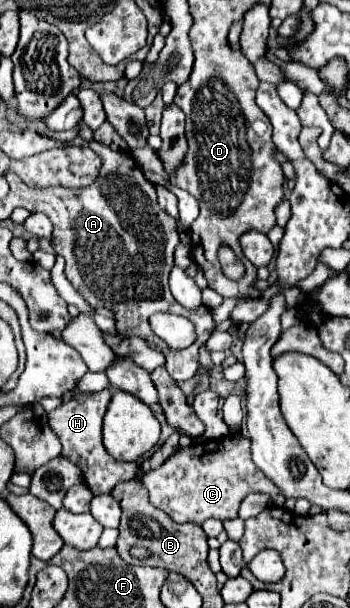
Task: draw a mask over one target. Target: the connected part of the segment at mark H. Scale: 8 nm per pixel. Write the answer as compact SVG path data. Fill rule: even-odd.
M107 387L97 393L83 393L77 399L63 403L61 407L57 407L55 411L49 413L49 425L59 435L61 445L63 445L61 455L65 459L73 461L83 471L83 481L95 495L111 493L111 489L117 483L133 479L139 471L137 463L117 461L105 451L105 445L101 441L101 425L103 425L103 417L105 417L109 401L111 401L111 389Z

